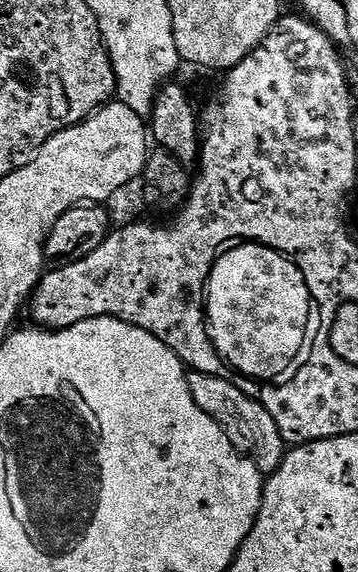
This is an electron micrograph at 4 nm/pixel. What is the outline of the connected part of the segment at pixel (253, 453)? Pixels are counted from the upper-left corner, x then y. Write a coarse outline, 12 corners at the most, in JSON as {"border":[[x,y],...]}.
{"border":[[186,378],[192,399],[263,475],[288,452],[276,419],[232,383]]}

